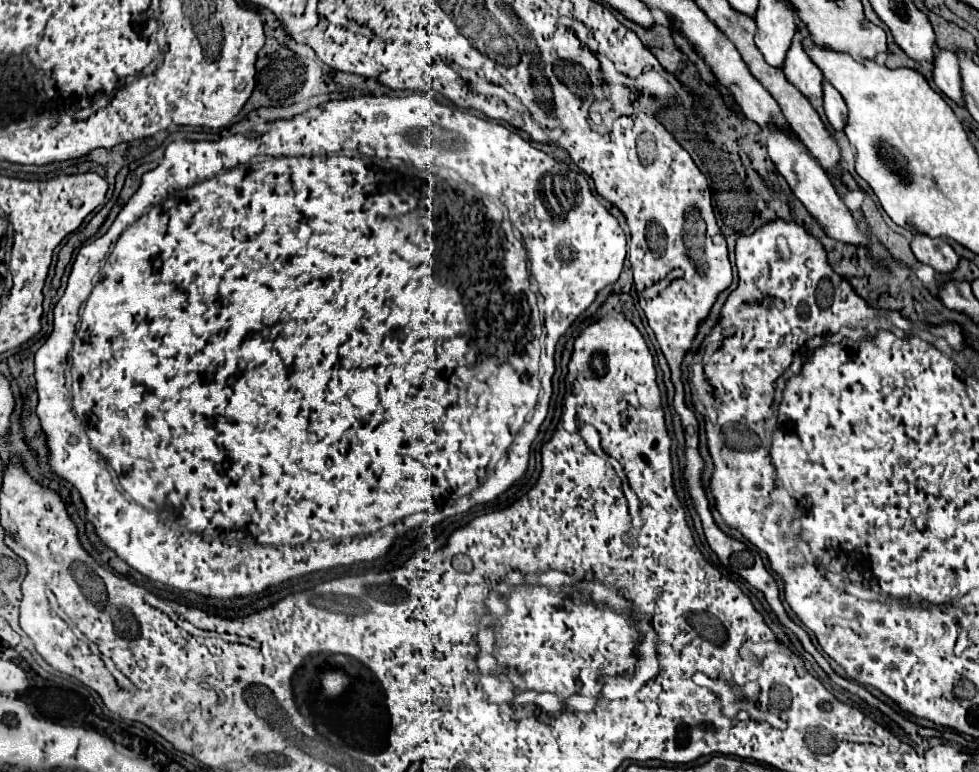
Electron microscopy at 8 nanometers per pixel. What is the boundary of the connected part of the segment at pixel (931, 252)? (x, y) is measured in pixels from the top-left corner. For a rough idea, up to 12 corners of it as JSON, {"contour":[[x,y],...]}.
{"contour":[[912,240],[914,256],[938,272],[952,272],[958,254],[946,240]]}

